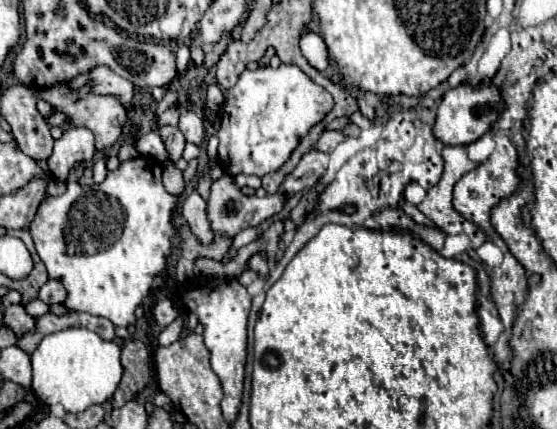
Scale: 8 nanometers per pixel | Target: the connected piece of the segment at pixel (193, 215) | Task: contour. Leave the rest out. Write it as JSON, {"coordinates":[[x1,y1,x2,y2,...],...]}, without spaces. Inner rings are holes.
{"coordinates":[[189,194,185,204,181,206,181,214,187,220,193,236,199,240,199,244,207,246,215,242,215,234,211,234,211,222,207,222,207,202,197,194]]}

